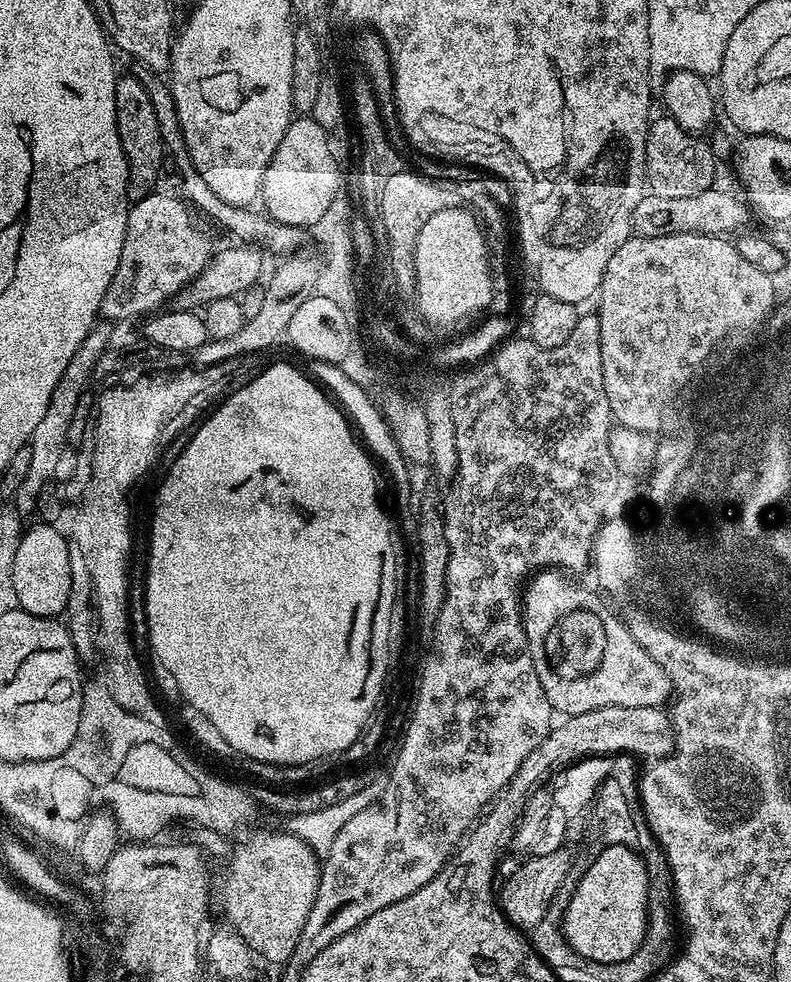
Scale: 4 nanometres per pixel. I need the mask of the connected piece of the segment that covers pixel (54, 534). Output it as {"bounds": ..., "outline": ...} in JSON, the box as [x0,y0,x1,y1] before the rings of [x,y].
{"bounds":[13,524,70,618],"outline":[[[32,524],[23,533],[14,553],[13,584],[23,612],[56,618],[67,609],[70,598],[70,554],[56,526]]]}

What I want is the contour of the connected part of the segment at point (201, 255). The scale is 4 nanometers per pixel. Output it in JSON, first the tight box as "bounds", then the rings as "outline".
{"bounds":[100,191,213,321],"outline":[[[152,191],[128,209],[122,258],[118,258],[114,282],[110,282],[100,307],[105,321],[136,320],[163,309],[167,305],[164,303],[175,301],[176,295],[208,264],[213,248],[207,230],[195,220],[193,209],[179,195],[167,196],[160,191]]]}

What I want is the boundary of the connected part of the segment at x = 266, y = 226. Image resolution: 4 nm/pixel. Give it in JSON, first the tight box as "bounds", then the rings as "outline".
{"bounds":[170,148,294,254],"outline":[[[187,148],[171,152],[170,164],[173,164],[180,171],[179,195],[197,213],[205,212],[218,227],[225,228],[232,236],[237,236],[240,239],[237,241],[241,245],[263,249],[268,254],[271,254],[271,252],[284,252],[282,254],[288,254],[293,251],[292,236],[294,236],[294,229],[285,224],[277,224],[275,220],[269,218],[267,215],[261,214],[259,211],[257,211],[258,213],[252,212],[256,210],[253,210],[251,207],[239,208],[238,206],[230,206],[226,202],[222,202],[218,198],[218,194],[214,194],[214,190],[210,190],[210,186],[206,186],[202,174],[198,174],[198,170],[194,166],[194,162],[190,158]]]}

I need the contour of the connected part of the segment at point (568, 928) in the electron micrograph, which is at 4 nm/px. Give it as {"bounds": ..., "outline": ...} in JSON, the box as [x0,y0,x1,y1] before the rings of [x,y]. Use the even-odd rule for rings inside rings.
{"bounds":[564,844,648,962],"outline":[[[616,844],[593,856],[584,869],[564,908],[564,941],[581,961],[623,962],[638,950],[647,932],[648,892],[644,861],[635,847]]]}

